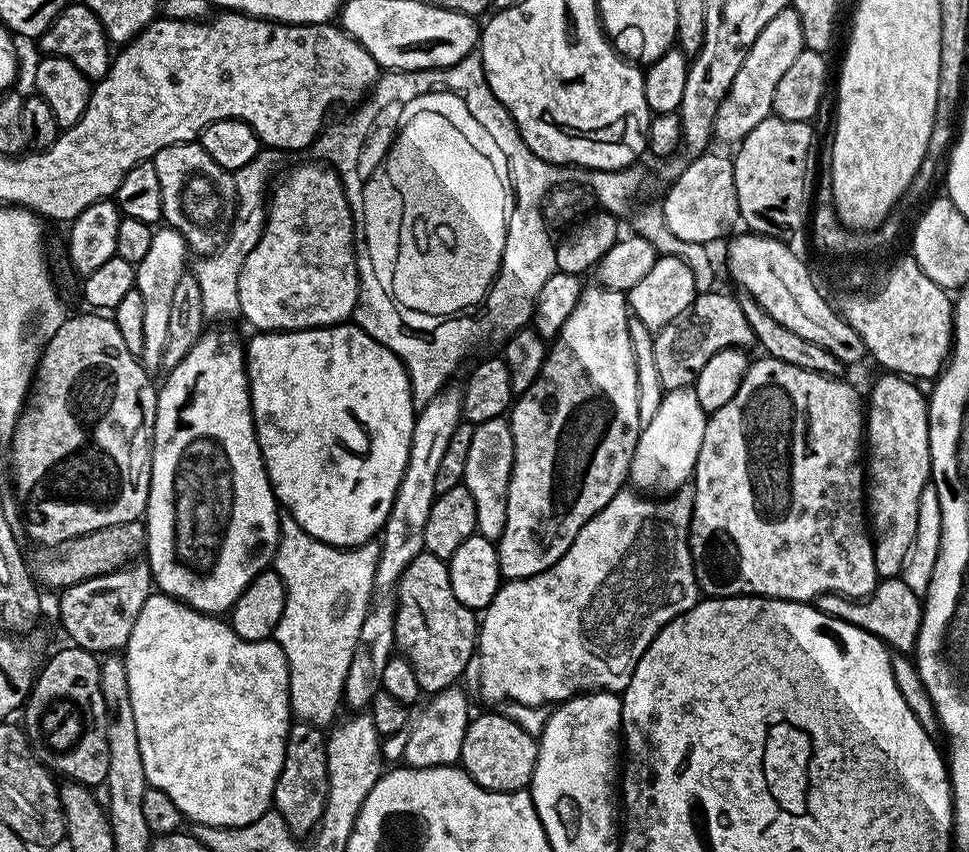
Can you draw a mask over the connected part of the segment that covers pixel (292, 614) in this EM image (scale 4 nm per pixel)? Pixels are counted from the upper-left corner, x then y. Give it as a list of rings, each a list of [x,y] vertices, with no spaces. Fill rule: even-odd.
[[[281,515],[274,571],[285,586],[285,609],[275,626],[274,639],[278,646],[282,646],[282,654],[286,654],[290,706],[296,720],[304,720],[323,729],[335,722],[336,711],[342,708],[346,672],[350,670],[350,660],[354,658],[354,646],[358,646],[358,634],[362,631],[362,622],[366,622],[368,605],[372,603],[372,587],[379,557],[379,543],[369,542],[356,548],[335,548],[333,544],[306,534],[306,530],[298,526],[293,516]]]

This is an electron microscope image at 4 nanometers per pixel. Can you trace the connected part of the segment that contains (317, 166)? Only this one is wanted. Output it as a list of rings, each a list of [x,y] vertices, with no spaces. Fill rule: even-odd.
[[[311,162],[312,164],[300,164],[297,168],[292,168],[284,177],[280,180],[280,185],[273,187],[270,192],[270,199],[267,201],[266,207],[268,210],[268,221],[264,223],[264,233],[262,238],[258,242],[258,246],[254,246],[254,250],[250,250],[250,254],[246,258],[246,262],[242,266],[240,271],[240,277],[238,278],[238,298],[240,299],[240,316],[243,319],[248,319],[250,323],[256,327],[256,330],[260,332],[300,332],[304,328],[328,328],[332,324],[345,323],[355,313],[356,302],[360,299],[360,274],[356,271],[356,246],[354,243],[354,235],[352,236],[352,224],[354,224],[353,213],[350,210],[350,202],[346,198],[346,190],[344,184],[340,180],[340,176],[331,167],[325,166],[320,162]]]

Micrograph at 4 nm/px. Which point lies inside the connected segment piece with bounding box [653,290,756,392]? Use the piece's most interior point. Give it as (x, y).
(713, 322)

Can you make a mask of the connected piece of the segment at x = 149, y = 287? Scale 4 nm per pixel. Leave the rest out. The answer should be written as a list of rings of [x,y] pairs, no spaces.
[[[160,226],[153,231],[150,238],[150,250],[146,258],[136,265],[135,291],[142,294],[142,322],[144,323],[144,348],[139,354],[139,361],[149,370],[160,368],[162,350],[166,348],[166,333],[170,319],[170,302],[174,298],[174,289],[186,275],[184,263],[190,257],[188,243],[178,234],[178,230]]]

